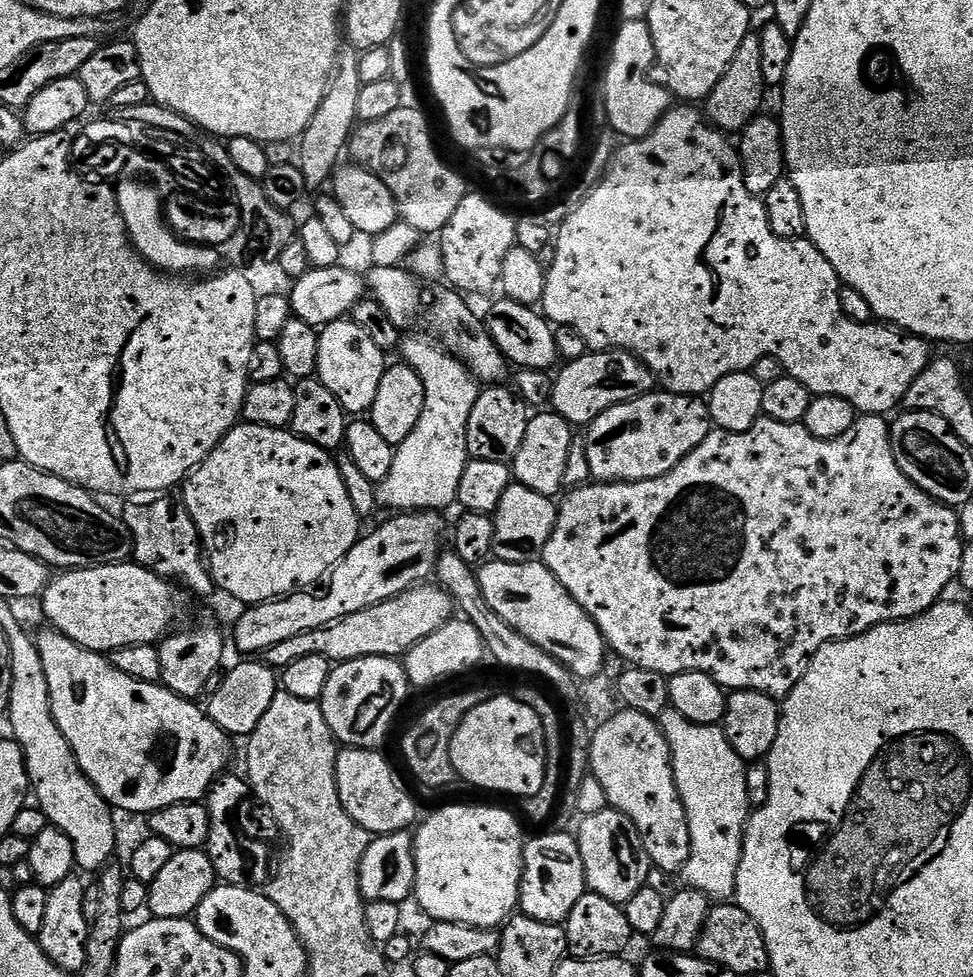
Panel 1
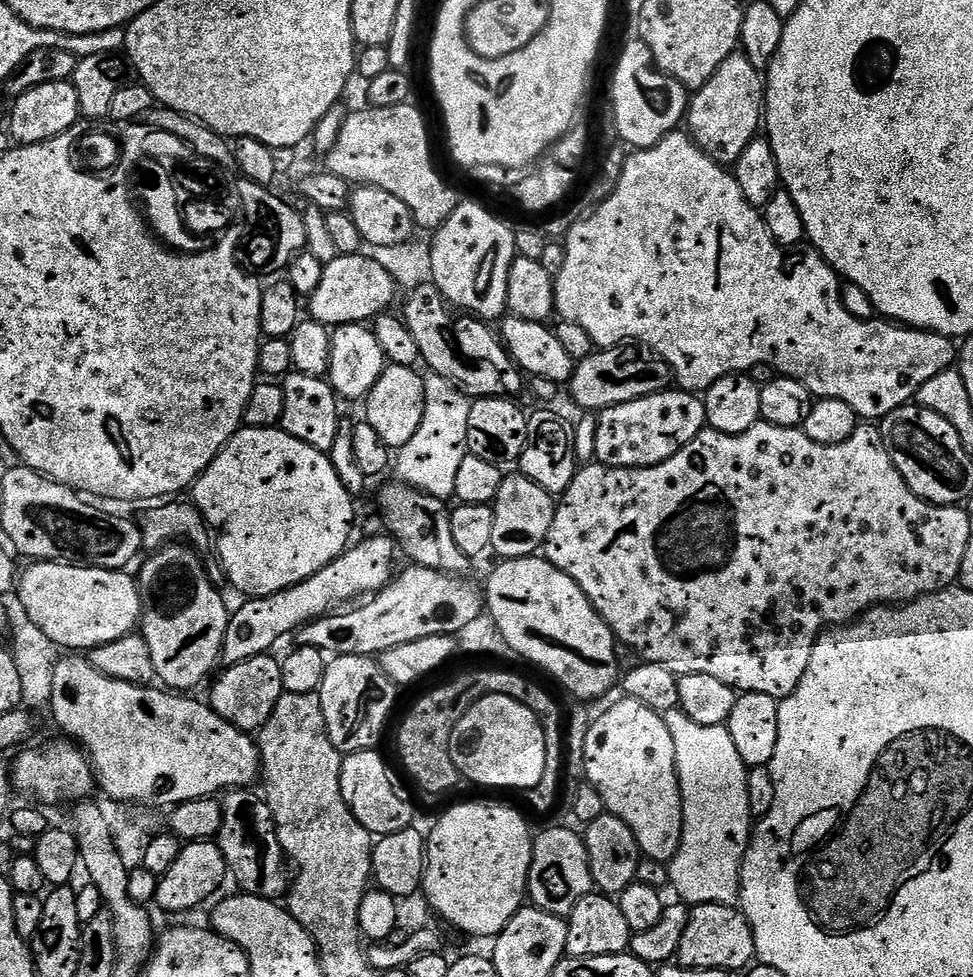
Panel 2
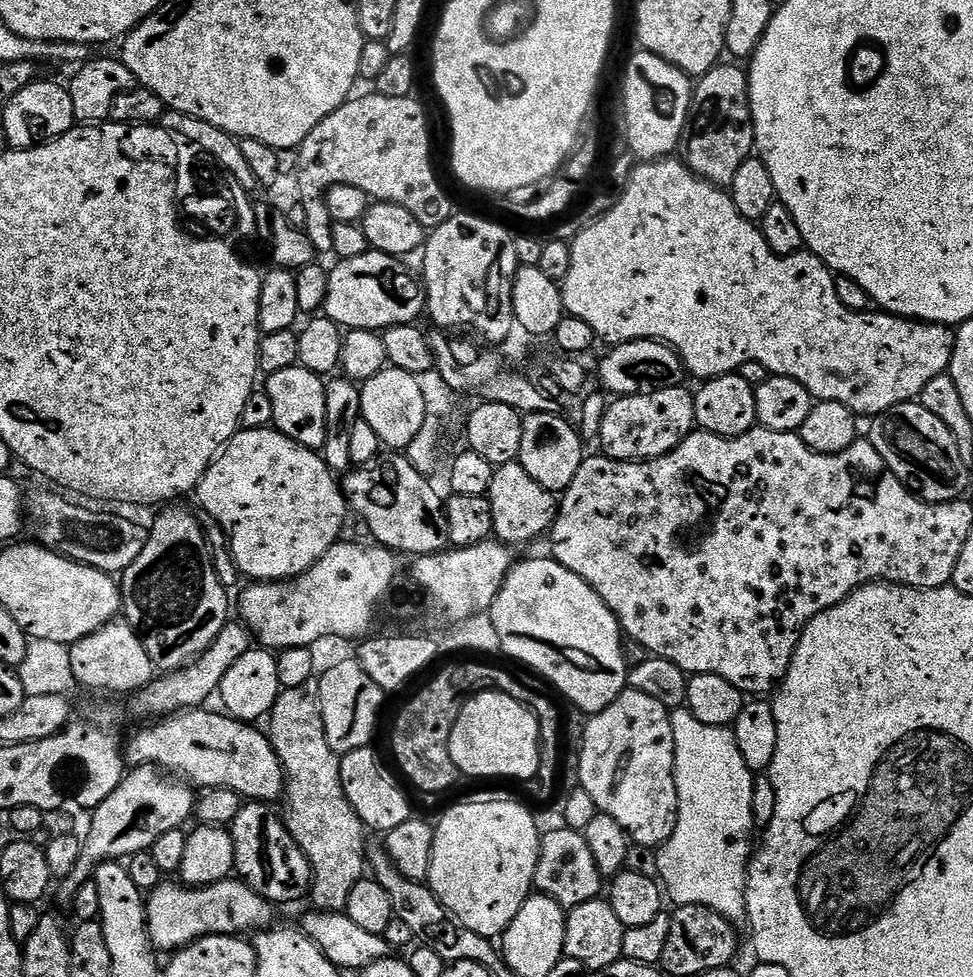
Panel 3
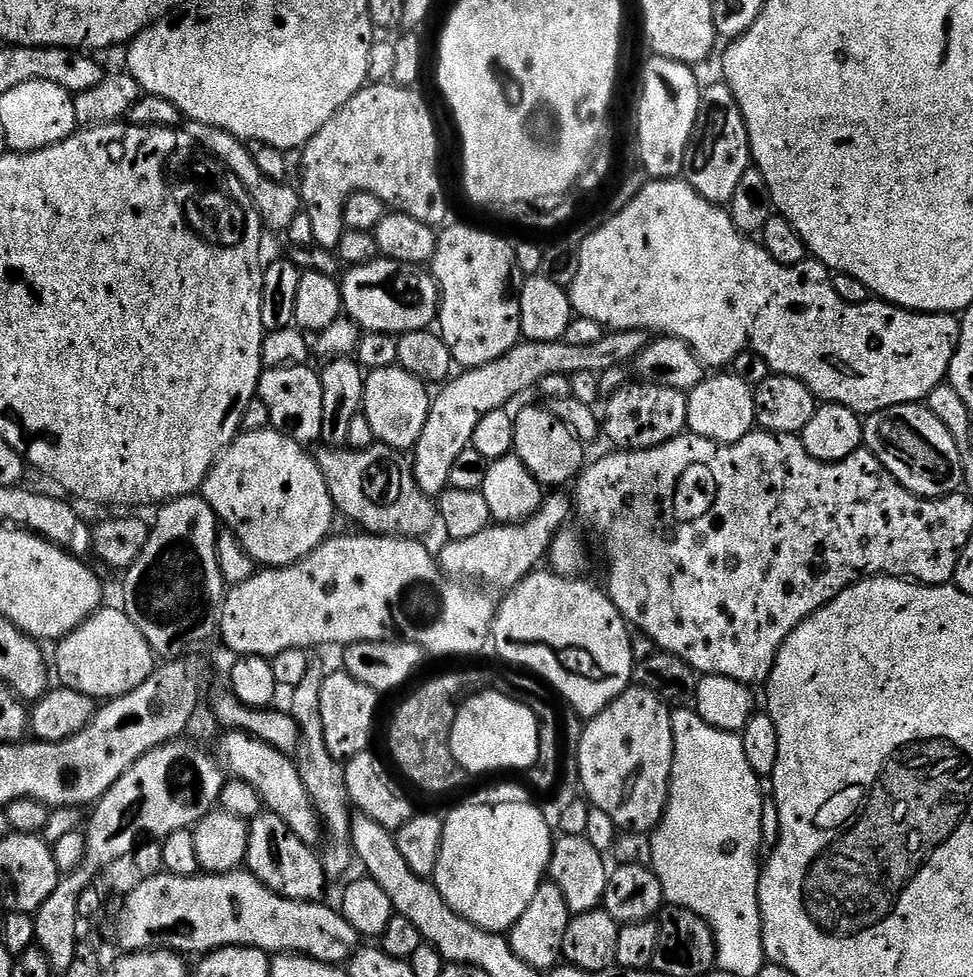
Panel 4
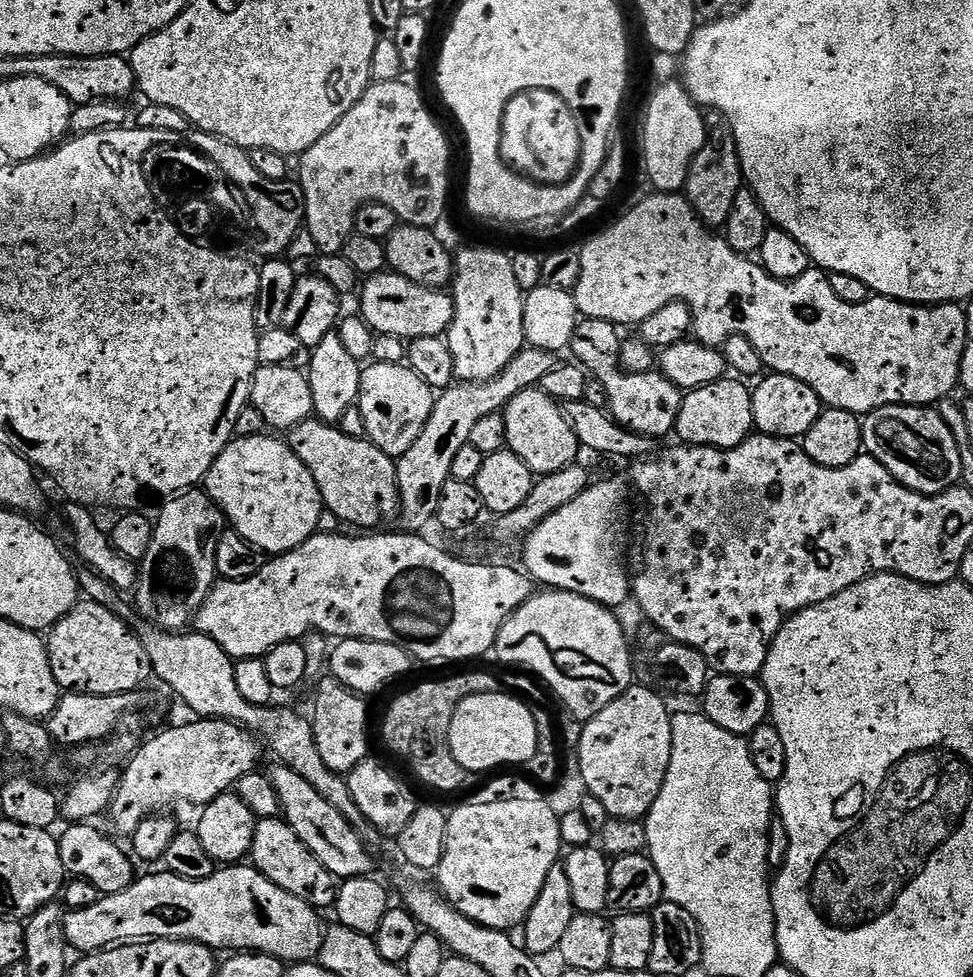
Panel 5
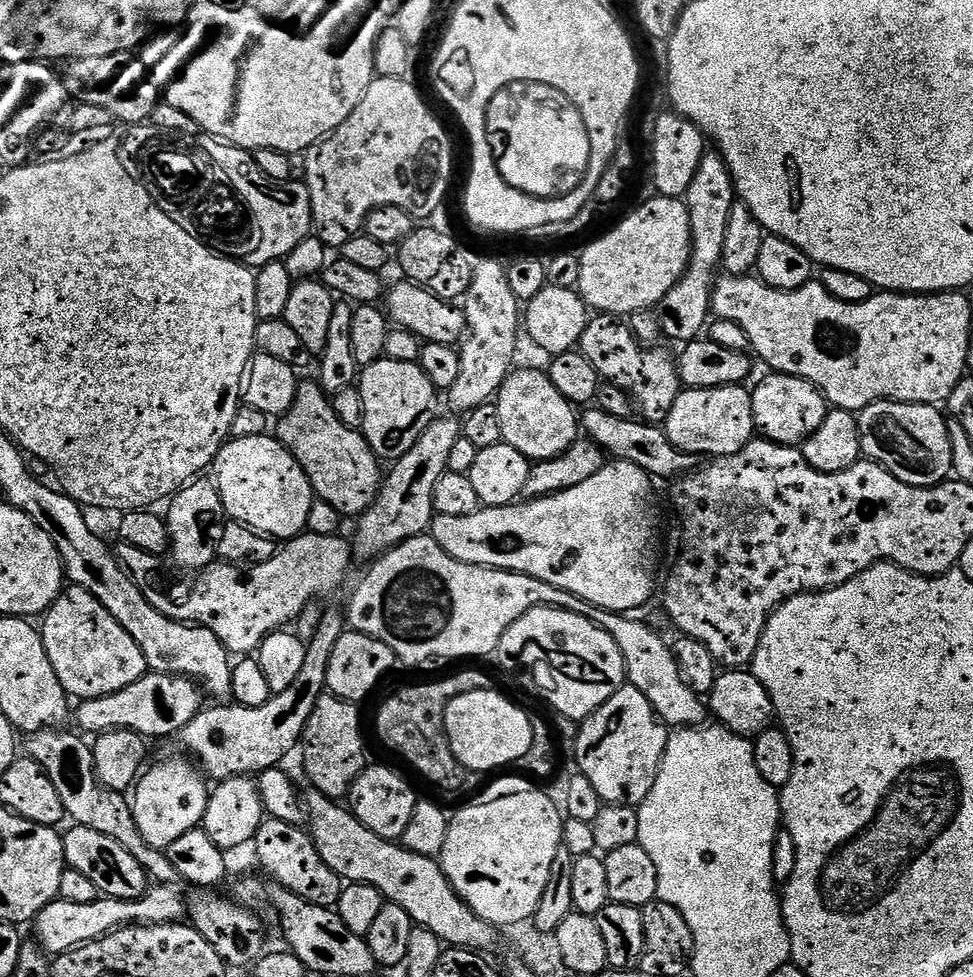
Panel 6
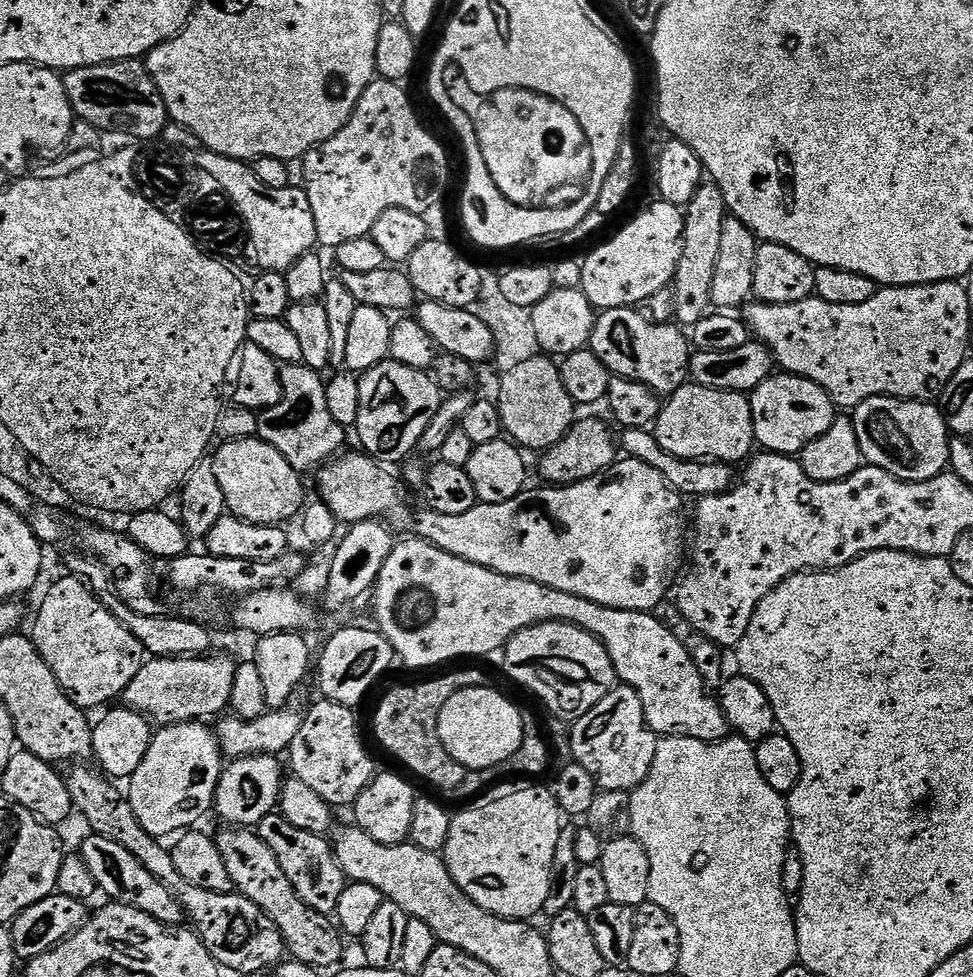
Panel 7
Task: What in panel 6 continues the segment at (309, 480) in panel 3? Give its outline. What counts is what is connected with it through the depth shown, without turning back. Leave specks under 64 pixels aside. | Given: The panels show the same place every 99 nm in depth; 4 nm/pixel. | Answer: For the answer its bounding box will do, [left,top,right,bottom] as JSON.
[214,435,314,542]

